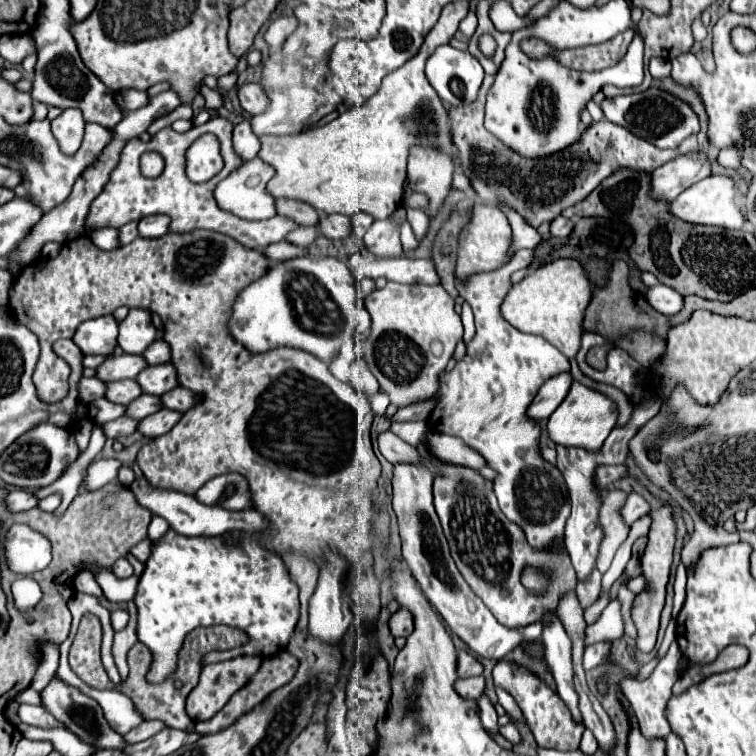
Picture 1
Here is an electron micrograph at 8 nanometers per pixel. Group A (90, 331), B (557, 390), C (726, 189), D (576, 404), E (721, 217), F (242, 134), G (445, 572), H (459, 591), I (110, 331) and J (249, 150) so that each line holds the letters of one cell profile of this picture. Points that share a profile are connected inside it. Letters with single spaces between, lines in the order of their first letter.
A I
B
C E
D
F J
G H

